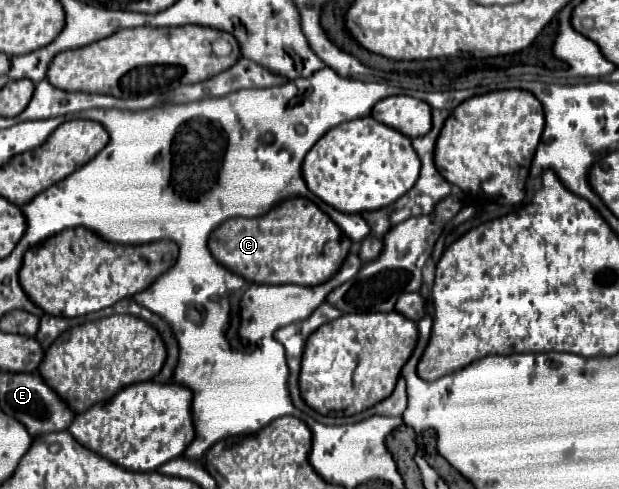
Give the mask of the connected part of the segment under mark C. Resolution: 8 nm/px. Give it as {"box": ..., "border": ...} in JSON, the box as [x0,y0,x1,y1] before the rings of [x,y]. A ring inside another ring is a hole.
{"box":[208,198,352,286],"border":[[[290,198],[260,218],[224,222],[210,234],[208,248],[222,266],[254,284],[318,286],[336,276],[350,254],[352,240],[314,202]]]}

